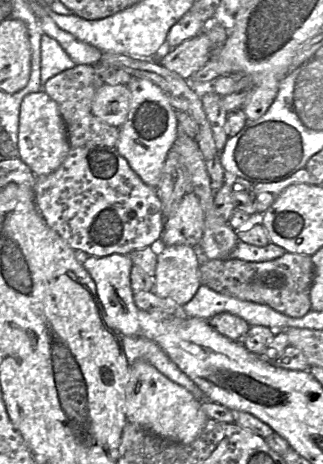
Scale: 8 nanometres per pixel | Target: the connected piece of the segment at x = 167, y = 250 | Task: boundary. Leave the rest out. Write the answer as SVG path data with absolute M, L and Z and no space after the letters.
M161 243L159 244L158 249L158 260L156 265L154 279L153 292L160 298L170 299L174 301L179 307L188 303L196 294L200 288L200 272L199 266L200 263L208 260L201 253L201 258L197 257L197 252L193 247L185 245L173 245L173 246L164 246L160 248Z

